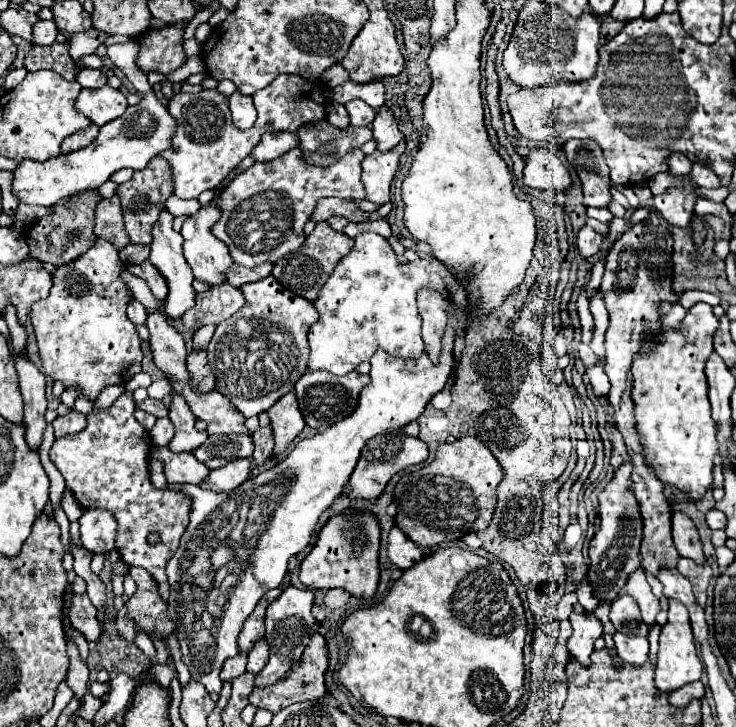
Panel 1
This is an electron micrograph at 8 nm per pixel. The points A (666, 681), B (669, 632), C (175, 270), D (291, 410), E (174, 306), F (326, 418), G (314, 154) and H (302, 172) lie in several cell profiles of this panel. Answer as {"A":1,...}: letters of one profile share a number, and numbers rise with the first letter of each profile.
{"A":1,"B":1,"C":2,"D":3,"E":2,"F":4,"G":5,"H":6}

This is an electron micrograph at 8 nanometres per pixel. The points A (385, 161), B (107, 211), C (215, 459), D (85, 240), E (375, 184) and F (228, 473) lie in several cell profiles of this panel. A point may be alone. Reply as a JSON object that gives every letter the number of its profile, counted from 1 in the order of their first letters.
{"A":1,"B":2,"C":3,"D":4,"E":1,"F":5}

